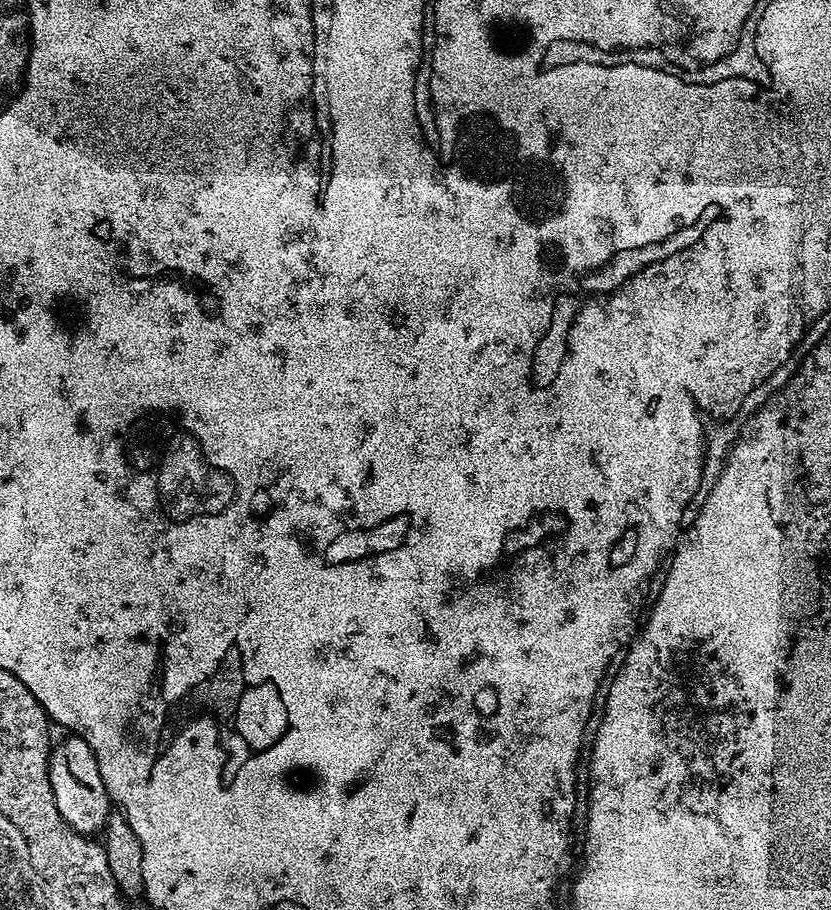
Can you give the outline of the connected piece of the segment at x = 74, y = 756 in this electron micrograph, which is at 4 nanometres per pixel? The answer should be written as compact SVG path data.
M68 734L65 737L57 748L55 745L51 749L48 757L48 777L54 802L58 806L58 814L62 814L62 818L69 826L81 836L91 837L99 833L108 822L110 811L108 791L102 782L94 750L90 750L90 746L81 736Z

